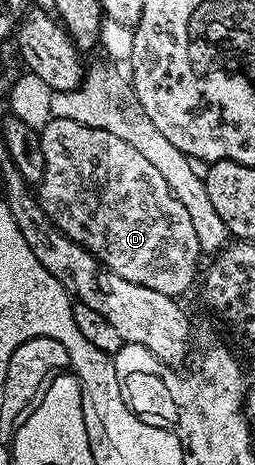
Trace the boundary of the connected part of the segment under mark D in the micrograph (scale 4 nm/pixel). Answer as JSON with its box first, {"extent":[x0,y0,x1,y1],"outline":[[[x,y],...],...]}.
{"extent":[38,117,202,297],"outline":[[[52,117],[43,130],[39,132],[40,144],[42,145],[42,157],[46,159],[46,171],[42,181],[38,185],[38,202],[49,217],[52,223],[61,231],[67,239],[73,239],[78,245],[82,245],[93,257],[104,264],[107,270],[118,273],[118,277],[126,277],[126,281],[134,281],[134,285],[146,285],[146,289],[155,289],[157,293],[166,293],[173,297],[180,297],[183,291],[188,291],[192,287],[192,282],[197,282],[196,266],[200,263],[202,252],[198,245],[198,237],[194,233],[194,224],[190,222],[190,216],[186,214],[186,208],[182,206],[182,201],[170,193],[170,185],[166,185],[166,177],[134,149],[134,145],[126,145],[122,137],[114,137],[114,133],[106,133],[106,129],[94,129],[82,125],[78,121],[69,119],[57,119]]]}

